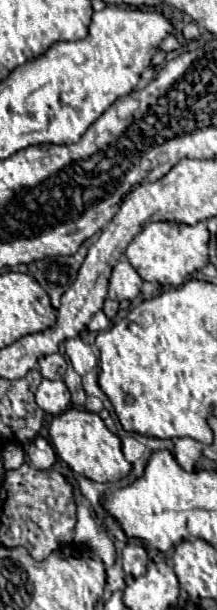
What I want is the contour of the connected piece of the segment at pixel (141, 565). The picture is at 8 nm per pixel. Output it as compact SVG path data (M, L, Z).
M128 543L122 551L122 565L126 575L137 578L147 571L148 555L140 544Z

